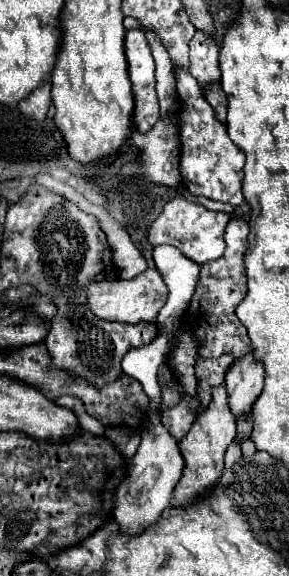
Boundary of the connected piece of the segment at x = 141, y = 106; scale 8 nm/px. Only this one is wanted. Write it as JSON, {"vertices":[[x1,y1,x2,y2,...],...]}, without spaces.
{"vertices":[[129,29,125,33,125,55,127,55,127,71,133,81,135,93,135,127,141,133,147,133,155,121,159,119,159,101,155,91,155,61,145,41,145,33,141,29]]}

